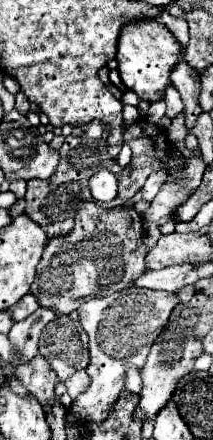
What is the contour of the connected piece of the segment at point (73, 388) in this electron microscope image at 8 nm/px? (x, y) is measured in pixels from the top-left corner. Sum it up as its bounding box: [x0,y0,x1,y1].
[65,369,89,399]

